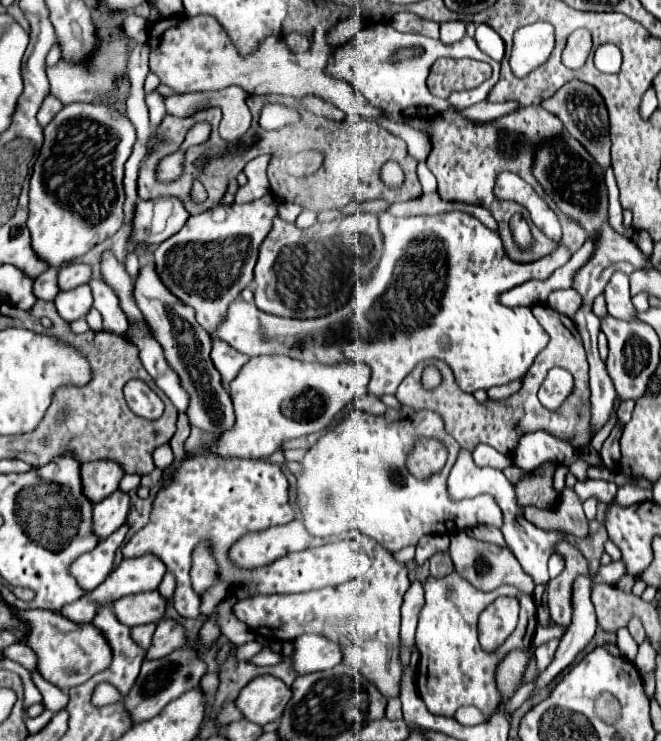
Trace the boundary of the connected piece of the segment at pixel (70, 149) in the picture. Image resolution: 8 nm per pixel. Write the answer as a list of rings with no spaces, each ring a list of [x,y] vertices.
[[[69,103],[45,127],[45,143],[29,181],[31,247],[49,267],[61,267],[123,225],[123,171],[135,145],[135,129],[127,117],[113,117],[97,103]]]

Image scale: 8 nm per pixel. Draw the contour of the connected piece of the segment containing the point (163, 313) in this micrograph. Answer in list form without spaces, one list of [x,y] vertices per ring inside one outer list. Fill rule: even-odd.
[[[153,263],[145,265],[139,271],[133,295],[135,295],[137,307],[145,315],[145,321],[153,329],[153,337],[163,347],[169,367],[179,375],[181,387],[189,393],[189,407],[187,407],[189,423],[215,437],[233,429],[233,425],[235,425],[233,403],[229,399],[229,391],[221,383],[219,371],[215,369],[215,365],[209,357],[211,337],[201,325],[197,325],[197,321],[193,317],[193,309],[189,309],[185,303],[177,301],[177,297],[173,297],[165,289],[165,285],[161,285],[161,279],[157,277]]]

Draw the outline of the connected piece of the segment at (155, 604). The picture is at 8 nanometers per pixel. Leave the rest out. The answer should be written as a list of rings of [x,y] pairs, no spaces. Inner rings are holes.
[[[157,591],[127,595],[113,603],[113,613],[127,627],[157,623],[165,613],[165,599]]]

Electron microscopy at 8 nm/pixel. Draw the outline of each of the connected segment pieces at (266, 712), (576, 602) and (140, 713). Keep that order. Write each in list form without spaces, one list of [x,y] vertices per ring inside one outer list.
[[[261,675],[241,689],[235,703],[247,721],[267,725],[281,717],[289,697],[291,689],[281,679]]]
[[[579,575],[573,581],[571,605],[573,605],[571,625],[567,627],[565,635],[561,637],[553,661],[549,663],[549,667],[545,671],[541,671],[533,693],[547,687],[561,671],[565,671],[577,659],[577,655],[591,643],[591,639],[597,631],[595,609],[591,603],[591,579],[589,577]]]
[[[179,649],[179,651],[173,651],[169,657],[163,657],[157,661],[145,661],[135,681],[137,685],[133,685],[131,691],[123,697],[125,711],[129,713],[133,725],[153,719],[169,701],[177,699],[187,689],[195,689],[199,685],[199,679],[205,675],[205,669],[207,669],[205,663],[191,649]]]

